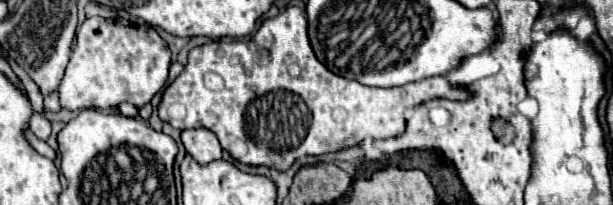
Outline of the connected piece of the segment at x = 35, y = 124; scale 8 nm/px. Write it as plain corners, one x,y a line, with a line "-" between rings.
33,113
29,127
35,133
35,137
41,139
41,141
47,141
49,135
51,135
51,123
43,115
39,115
39,113

